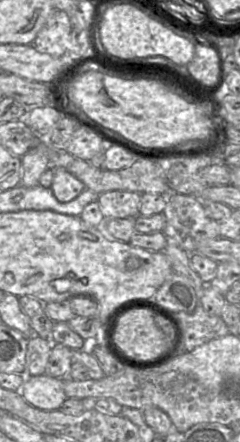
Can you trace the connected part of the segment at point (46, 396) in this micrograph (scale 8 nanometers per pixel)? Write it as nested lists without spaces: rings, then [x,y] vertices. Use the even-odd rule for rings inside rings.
[[[47,374],[27,376],[18,392],[29,404],[41,410],[59,410],[67,399],[63,381]]]

